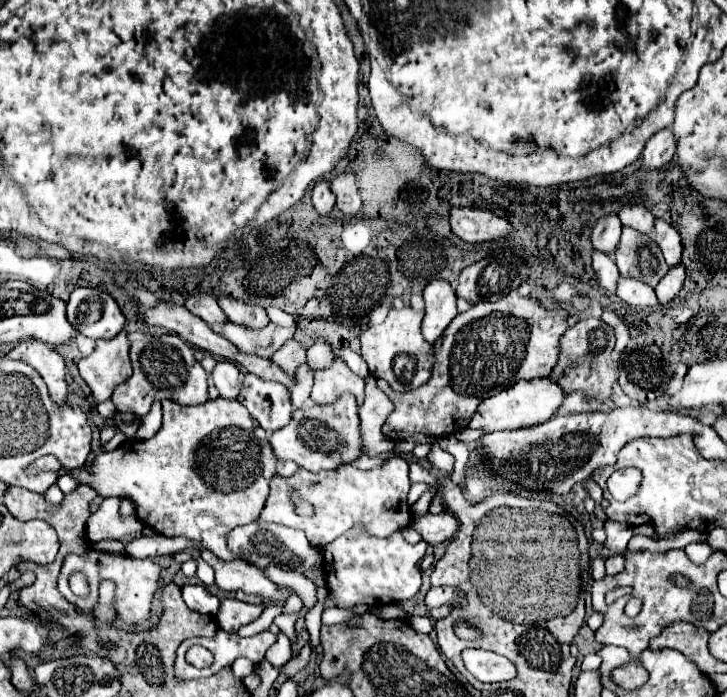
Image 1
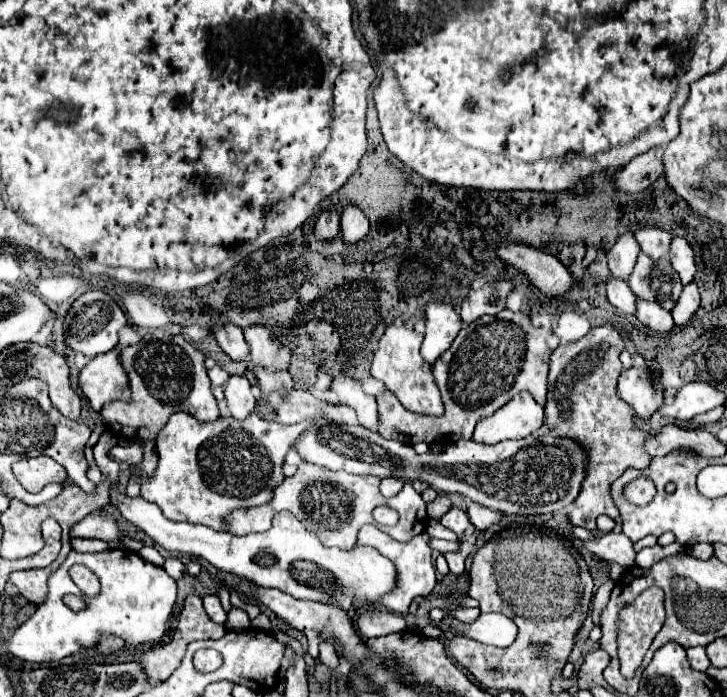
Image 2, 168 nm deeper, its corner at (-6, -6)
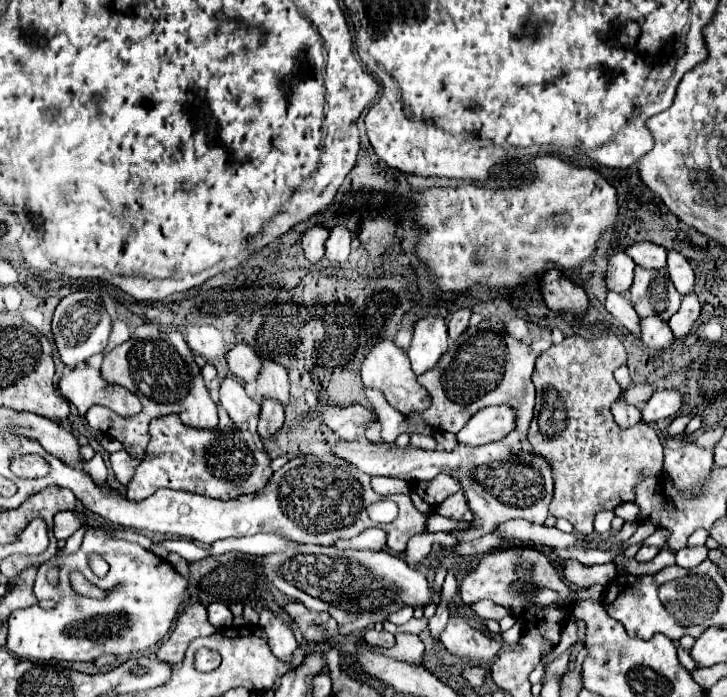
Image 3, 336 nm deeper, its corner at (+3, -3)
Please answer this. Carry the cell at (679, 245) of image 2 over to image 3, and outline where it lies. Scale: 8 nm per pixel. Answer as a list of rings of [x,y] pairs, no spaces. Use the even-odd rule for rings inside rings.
[[[671,250],[669,258],[667,258],[667,270],[669,270],[669,278],[675,284],[677,292],[681,296],[687,296],[693,292],[693,284],[695,284],[695,272],[689,266],[689,262],[685,260],[685,256],[681,256],[679,252]]]

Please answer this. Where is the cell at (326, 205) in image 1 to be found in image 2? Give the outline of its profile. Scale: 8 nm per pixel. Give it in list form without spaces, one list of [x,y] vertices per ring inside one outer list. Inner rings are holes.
[[[324,209],[314,225],[318,239],[334,239],[340,233],[340,213],[336,209]]]

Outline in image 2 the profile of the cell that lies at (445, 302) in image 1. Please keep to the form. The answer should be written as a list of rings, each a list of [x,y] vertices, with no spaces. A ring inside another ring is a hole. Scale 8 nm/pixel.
[[[430,301],[426,307],[426,335],[422,357],[430,365],[450,347],[462,325],[460,315],[446,301]]]

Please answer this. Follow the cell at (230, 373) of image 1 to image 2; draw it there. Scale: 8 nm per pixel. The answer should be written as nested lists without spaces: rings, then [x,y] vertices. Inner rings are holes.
[[[232,375],[224,387],[224,395],[228,401],[228,409],[232,411],[232,417],[242,421],[248,413],[254,411],[256,399],[250,391],[250,383],[242,375]]]

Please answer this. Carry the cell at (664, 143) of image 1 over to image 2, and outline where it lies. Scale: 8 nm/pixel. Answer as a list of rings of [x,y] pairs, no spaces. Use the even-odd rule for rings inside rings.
[[[654,147],[630,161],[618,175],[616,175],[616,187],[626,193],[640,193],[648,189],[660,175],[664,173],[662,163],[662,147]]]

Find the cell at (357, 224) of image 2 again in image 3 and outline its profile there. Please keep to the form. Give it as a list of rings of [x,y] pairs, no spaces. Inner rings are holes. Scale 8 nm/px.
[[[335,226],[325,242],[325,258],[329,260],[331,266],[339,266],[347,262],[349,248],[351,246],[351,232],[347,232],[341,226]]]

